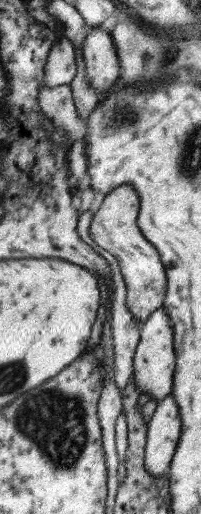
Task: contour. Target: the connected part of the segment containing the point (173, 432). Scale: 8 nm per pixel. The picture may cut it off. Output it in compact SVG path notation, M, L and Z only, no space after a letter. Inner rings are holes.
M174 396L158 400L147 422L144 449L144 470L154 476L165 475L169 469L180 436L181 423Z

